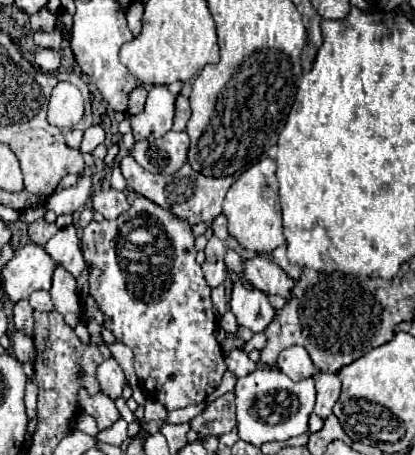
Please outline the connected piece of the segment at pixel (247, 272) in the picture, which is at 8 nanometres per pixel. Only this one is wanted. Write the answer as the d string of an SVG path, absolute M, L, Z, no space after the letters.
M256 255L254 259L244 259L244 273L242 273L256 289L270 293L270 295L280 295L280 297L290 297L290 289L294 281L268 257Z

